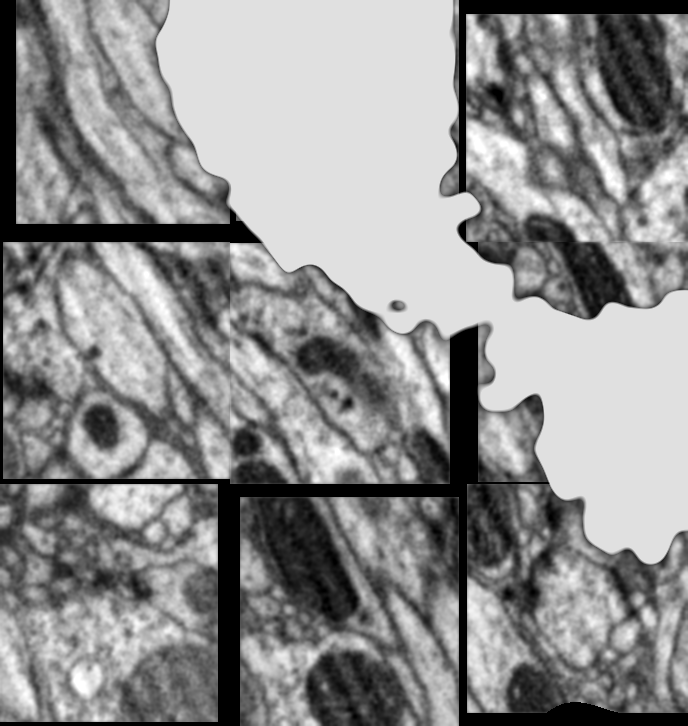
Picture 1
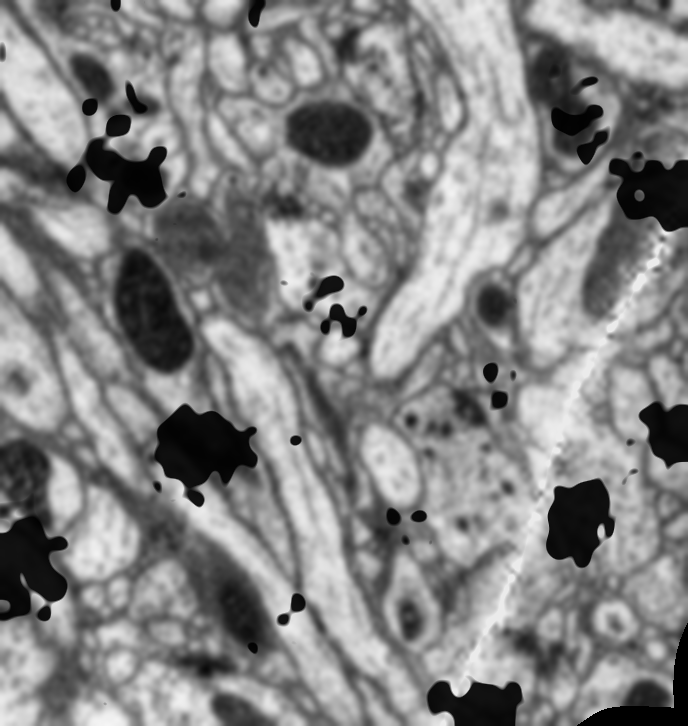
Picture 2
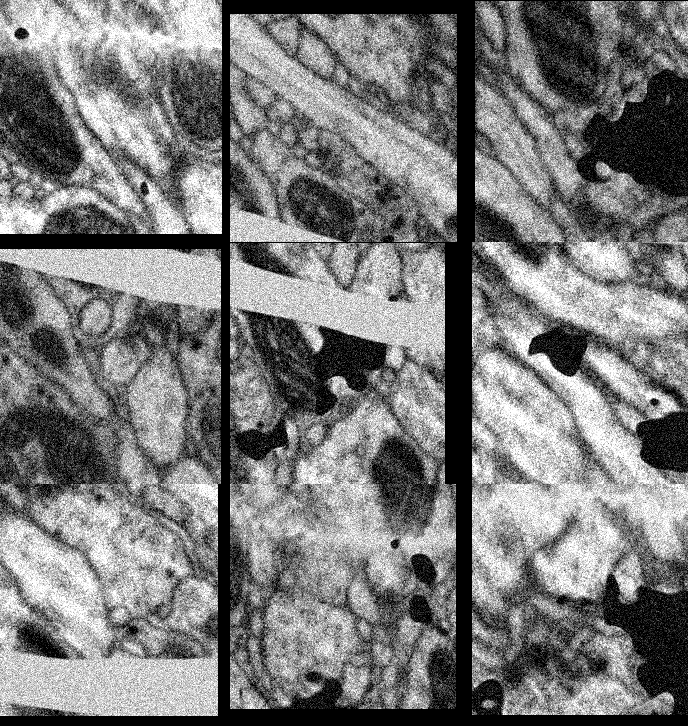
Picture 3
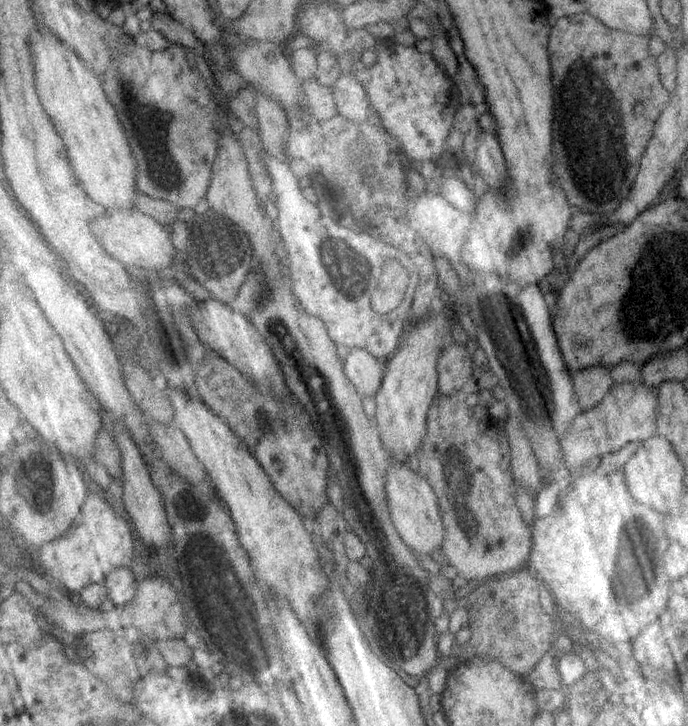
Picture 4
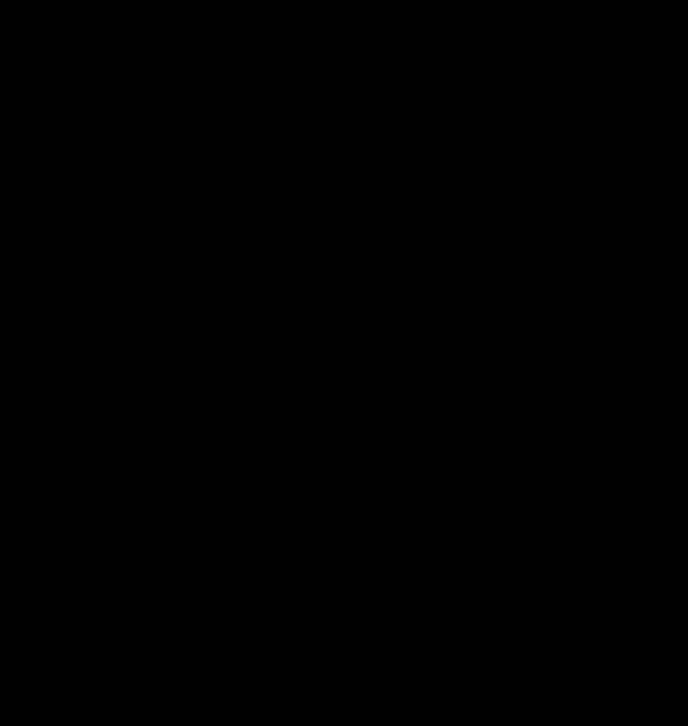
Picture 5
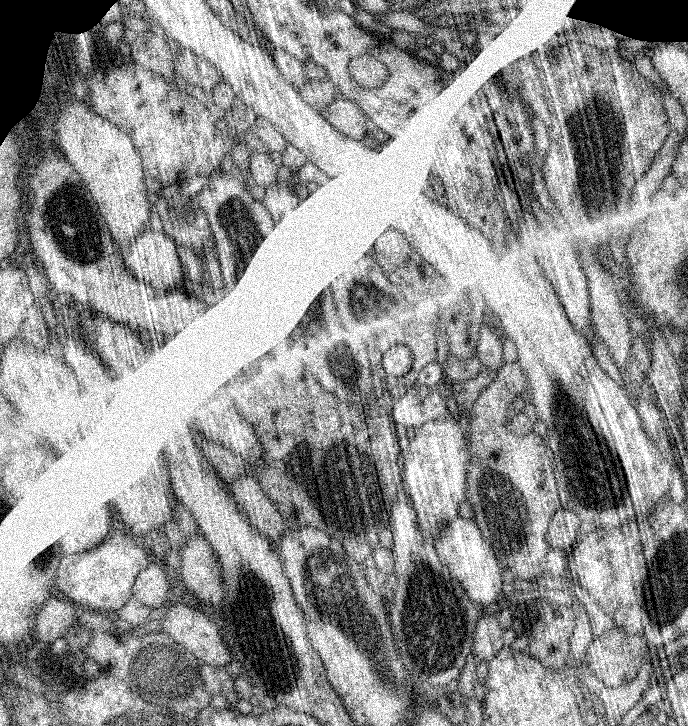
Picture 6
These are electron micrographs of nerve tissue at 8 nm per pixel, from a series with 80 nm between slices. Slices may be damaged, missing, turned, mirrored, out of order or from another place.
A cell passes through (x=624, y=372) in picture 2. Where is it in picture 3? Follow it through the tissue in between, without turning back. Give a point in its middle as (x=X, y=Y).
(x=424, y=409)

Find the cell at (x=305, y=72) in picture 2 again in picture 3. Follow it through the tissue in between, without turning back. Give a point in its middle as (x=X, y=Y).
(x=315, y=55)

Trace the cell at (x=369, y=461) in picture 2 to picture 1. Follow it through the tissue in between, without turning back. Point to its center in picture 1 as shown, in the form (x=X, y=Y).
(x=499, y=429)

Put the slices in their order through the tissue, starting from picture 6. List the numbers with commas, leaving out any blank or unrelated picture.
6, 3, 1, 4, 2

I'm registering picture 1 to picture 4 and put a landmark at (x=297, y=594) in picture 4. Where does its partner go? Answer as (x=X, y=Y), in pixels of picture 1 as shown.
(x=376, y=533)

